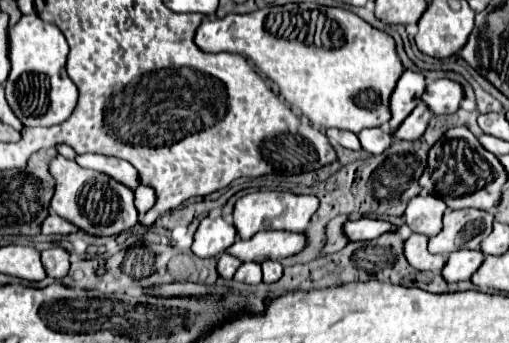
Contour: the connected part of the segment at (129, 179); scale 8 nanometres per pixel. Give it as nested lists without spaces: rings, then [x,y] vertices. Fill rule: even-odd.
[[[78,155],[76,157],[76,163],[86,167],[86,169],[94,169],[94,171],[100,171],[100,173],[106,173],[110,175],[112,179],[124,183],[128,189],[136,189],[140,185],[140,177],[138,177],[138,171],[132,163],[124,161],[124,159],[118,159],[118,157],[108,157],[108,155]]]

